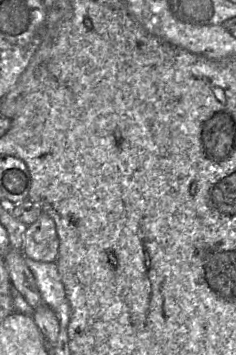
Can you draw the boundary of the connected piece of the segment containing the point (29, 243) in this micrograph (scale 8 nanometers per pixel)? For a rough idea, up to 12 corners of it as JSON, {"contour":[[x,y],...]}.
{"contour":[[42,212],[27,226],[21,252],[37,262],[56,262],[59,238]]}

